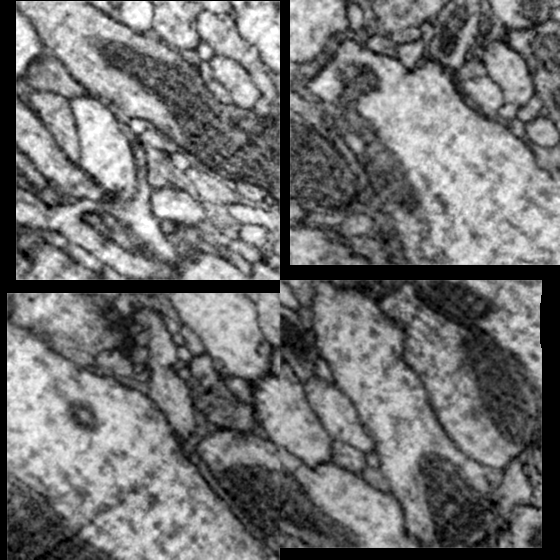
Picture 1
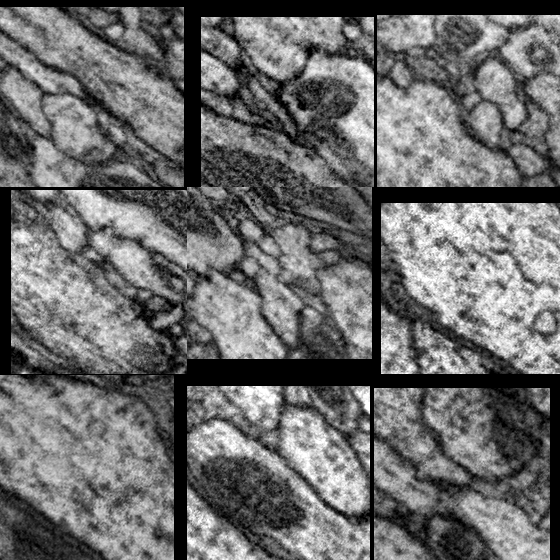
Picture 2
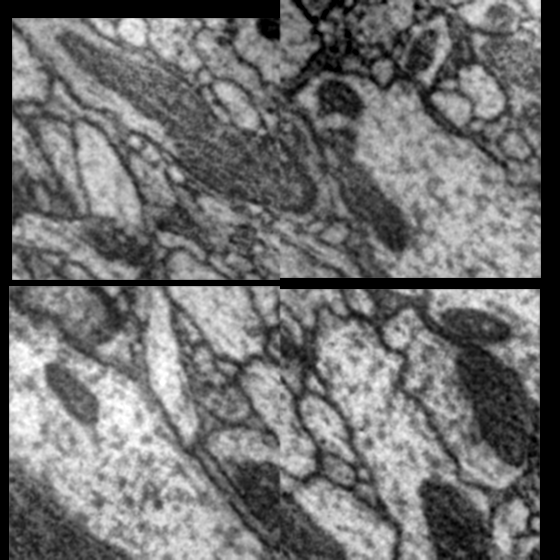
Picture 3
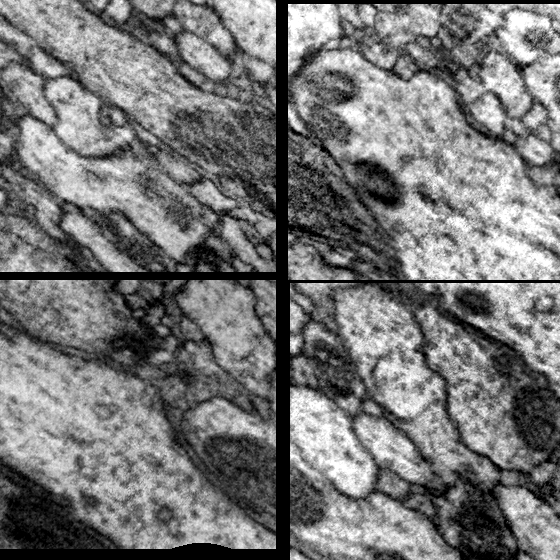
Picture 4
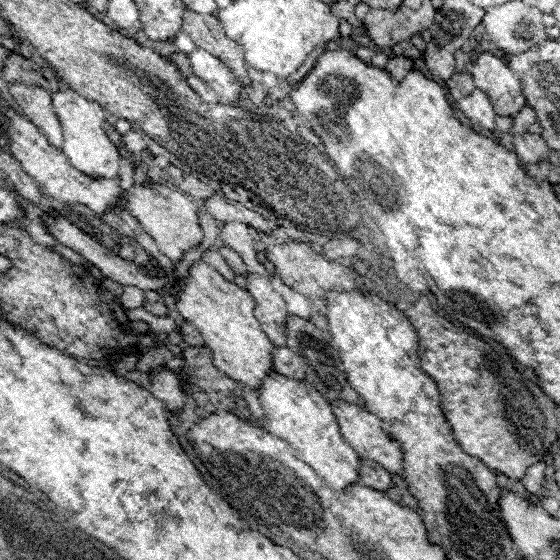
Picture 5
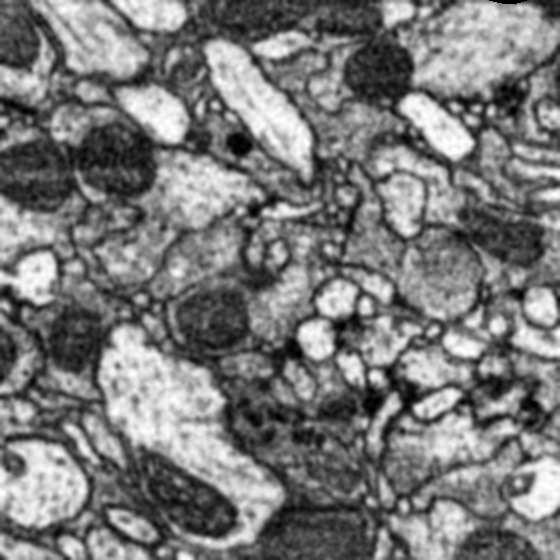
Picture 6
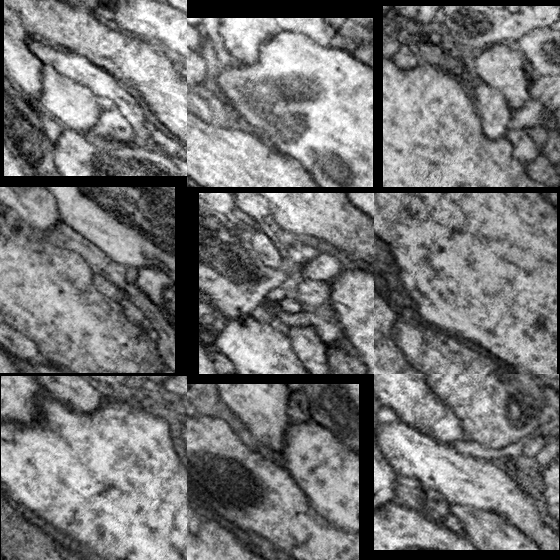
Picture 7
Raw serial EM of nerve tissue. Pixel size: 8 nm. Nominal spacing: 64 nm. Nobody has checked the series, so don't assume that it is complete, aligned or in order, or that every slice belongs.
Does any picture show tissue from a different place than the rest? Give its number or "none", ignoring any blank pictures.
6

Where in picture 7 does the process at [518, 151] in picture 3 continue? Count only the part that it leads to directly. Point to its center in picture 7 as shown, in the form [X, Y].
[524, 149]

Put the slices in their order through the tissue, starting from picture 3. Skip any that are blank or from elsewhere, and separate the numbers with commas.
3, 1, 5, 4, 2, 7

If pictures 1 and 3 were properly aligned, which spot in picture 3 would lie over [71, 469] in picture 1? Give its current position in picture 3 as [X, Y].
[74, 462]

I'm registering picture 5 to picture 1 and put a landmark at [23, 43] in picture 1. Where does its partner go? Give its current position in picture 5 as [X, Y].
[8, 43]

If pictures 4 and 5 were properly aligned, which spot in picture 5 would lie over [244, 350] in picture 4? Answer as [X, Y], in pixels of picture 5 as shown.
[248, 362]

